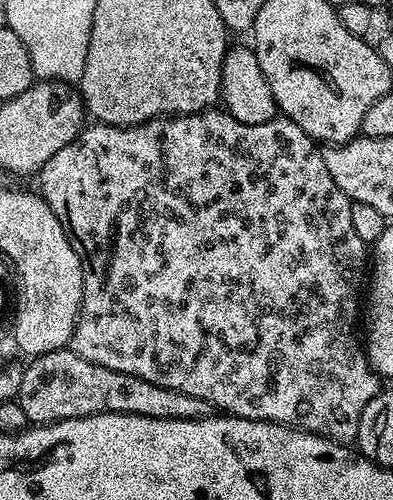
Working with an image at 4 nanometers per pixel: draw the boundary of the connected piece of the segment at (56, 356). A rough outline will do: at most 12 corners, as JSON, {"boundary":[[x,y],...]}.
{"boundary":[[80,358],[23,367],[16,401],[34,426],[123,412],[201,420],[207,400]]}

